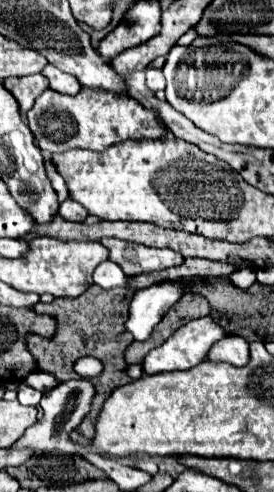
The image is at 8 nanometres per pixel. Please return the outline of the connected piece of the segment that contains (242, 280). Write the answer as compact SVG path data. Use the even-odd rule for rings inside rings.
M243 268L243 270L237 270L237 272L233 272L231 276L231 282L235 284L235 286L239 286L239 288L249 288L251 284L255 284L255 270L251 270L251 268Z

